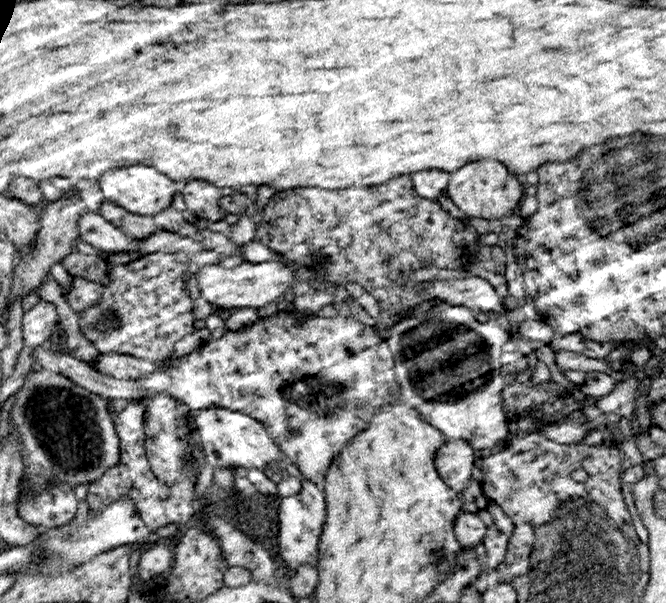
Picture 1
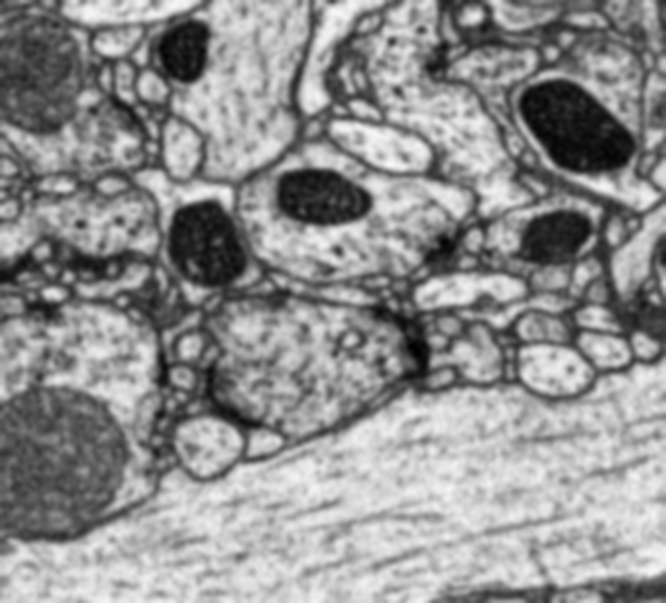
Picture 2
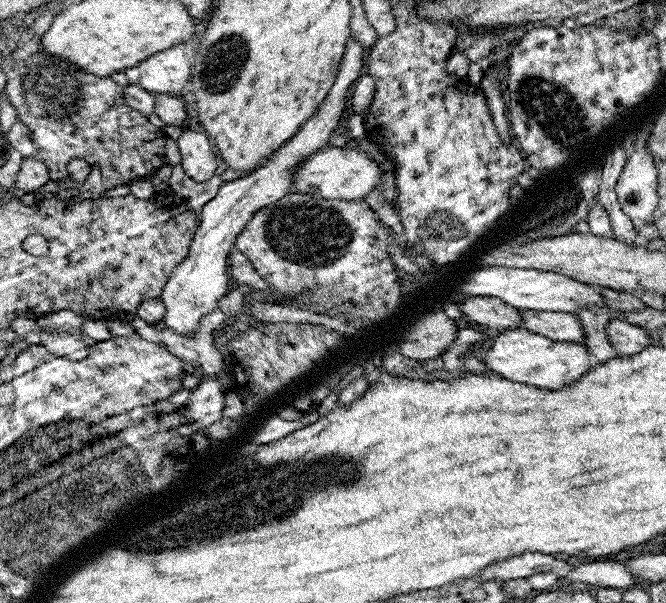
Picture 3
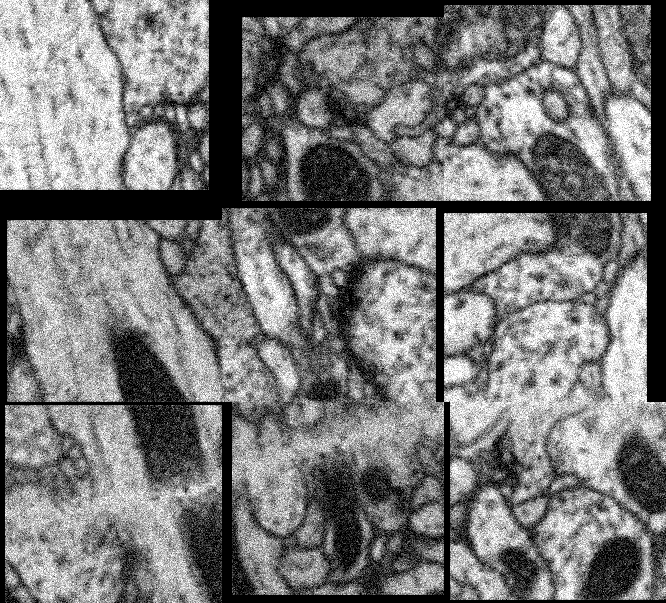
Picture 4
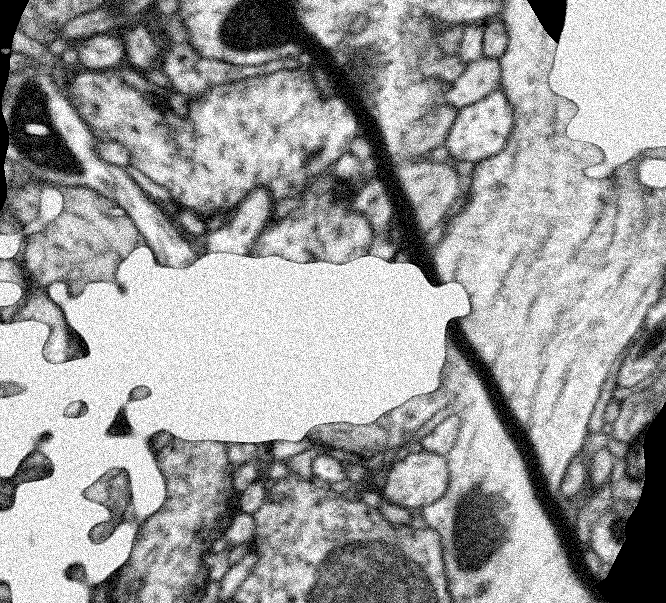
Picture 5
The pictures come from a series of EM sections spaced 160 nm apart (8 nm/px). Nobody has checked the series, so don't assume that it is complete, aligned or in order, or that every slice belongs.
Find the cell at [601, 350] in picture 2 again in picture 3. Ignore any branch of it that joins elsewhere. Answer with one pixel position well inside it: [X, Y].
[558, 326]

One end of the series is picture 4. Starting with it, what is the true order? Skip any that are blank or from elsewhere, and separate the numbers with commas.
4, 1, 2, 5, 3

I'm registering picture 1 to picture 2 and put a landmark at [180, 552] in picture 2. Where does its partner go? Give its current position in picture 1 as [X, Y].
[527, 90]

